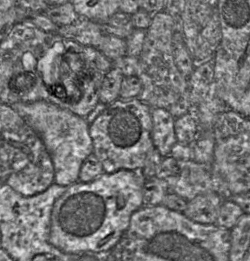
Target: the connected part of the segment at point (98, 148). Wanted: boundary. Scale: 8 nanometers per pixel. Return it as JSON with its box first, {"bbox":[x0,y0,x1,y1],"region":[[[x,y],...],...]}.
{"bbox":[90,98,154,173],"region":[[[139,98],[117,99],[107,105],[107,109],[90,125],[93,154],[101,162],[105,173],[114,173],[119,170],[142,170],[148,152],[154,148],[151,136],[152,109]]]}

